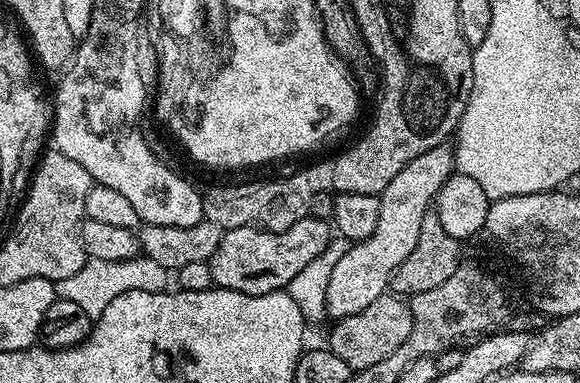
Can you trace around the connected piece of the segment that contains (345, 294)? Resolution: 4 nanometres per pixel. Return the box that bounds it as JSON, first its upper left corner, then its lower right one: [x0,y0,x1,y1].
[326,143,456,319]

